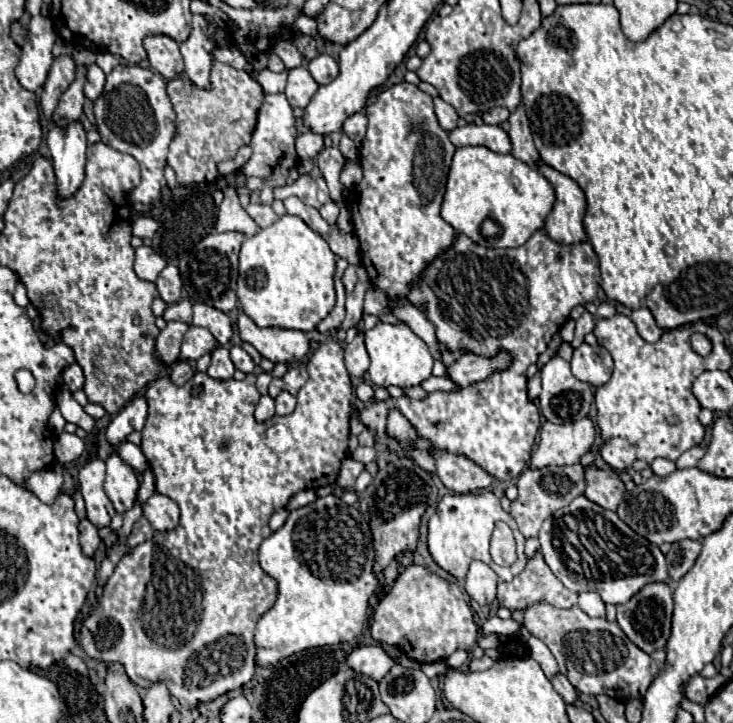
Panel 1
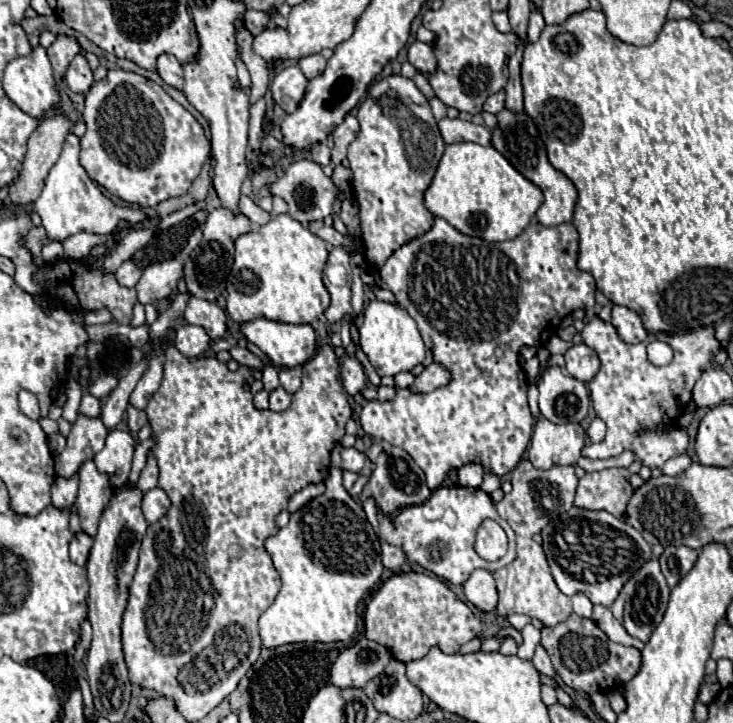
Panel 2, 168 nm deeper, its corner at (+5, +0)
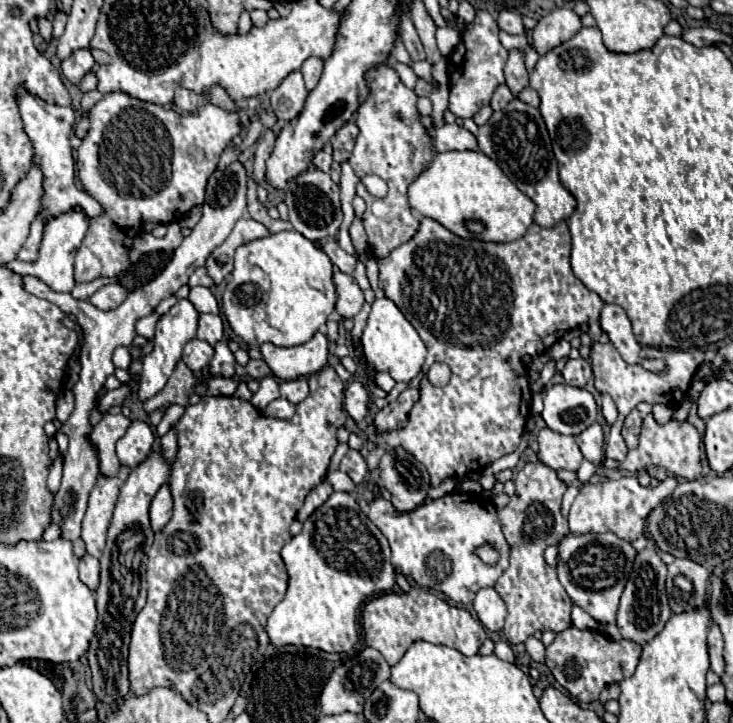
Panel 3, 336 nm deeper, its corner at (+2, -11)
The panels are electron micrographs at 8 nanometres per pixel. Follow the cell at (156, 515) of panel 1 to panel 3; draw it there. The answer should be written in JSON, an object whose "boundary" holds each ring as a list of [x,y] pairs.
{"boundary":[[[163,485],[155,493],[155,497],[151,501],[151,511],[149,511],[149,515],[151,515],[151,527],[153,527],[155,533],[161,531],[167,525],[167,521],[171,519],[171,511],[173,511],[171,491],[169,491],[169,485]]]}

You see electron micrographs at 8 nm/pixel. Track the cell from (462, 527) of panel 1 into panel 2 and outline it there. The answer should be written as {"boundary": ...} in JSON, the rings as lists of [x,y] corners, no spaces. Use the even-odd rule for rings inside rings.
{"boundary":[[[440,486],[432,492],[432,496],[424,504],[406,506],[398,510],[396,516],[384,516],[384,512],[378,510],[378,524],[380,524],[380,538],[384,542],[402,548],[402,552],[410,562],[420,564],[422,568],[434,572],[438,578],[444,578],[450,584],[464,584],[476,568],[496,572],[498,568],[504,568],[516,558],[514,530],[508,526],[508,522],[504,522],[498,516],[492,498],[480,488]],[[486,518],[496,520],[508,536],[508,552],[498,562],[486,562],[474,550],[476,530]]]}

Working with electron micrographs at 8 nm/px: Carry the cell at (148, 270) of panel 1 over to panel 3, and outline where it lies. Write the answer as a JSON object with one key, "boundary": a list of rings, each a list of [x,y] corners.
{"boundary":[[[115,283],[115,285],[101,287],[97,293],[93,293],[93,297],[89,301],[95,307],[107,311],[107,309],[115,309],[117,305],[121,305],[125,297],[127,297],[127,289],[121,283]]]}

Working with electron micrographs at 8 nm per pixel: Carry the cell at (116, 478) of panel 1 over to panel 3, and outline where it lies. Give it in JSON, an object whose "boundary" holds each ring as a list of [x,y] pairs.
{"boundary":[[[133,421],[127,433],[117,441],[117,459],[123,467],[135,469],[151,453],[155,441],[153,429],[143,421]]]}

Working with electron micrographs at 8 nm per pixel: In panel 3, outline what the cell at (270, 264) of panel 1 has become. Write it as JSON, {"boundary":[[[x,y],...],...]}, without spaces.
{"boundary":[[[279,231],[263,239],[255,239],[235,251],[235,269],[223,293],[223,313],[235,335],[251,347],[259,347],[267,341],[271,341],[277,347],[301,345],[309,341],[319,331],[319,327],[325,325],[327,317],[335,309],[337,295],[331,275],[331,259],[327,259],[323,249],[315,247],[315,243],[311,243],[297,231]]]}

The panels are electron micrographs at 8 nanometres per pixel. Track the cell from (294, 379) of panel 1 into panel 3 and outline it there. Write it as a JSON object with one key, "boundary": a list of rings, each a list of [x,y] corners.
{"boundary":[[[299,377],[293,381],[279,381],[279,387],[281,387],[281,397],[285,397],[291,403],[299,403],[309,395],[305,377]]]}

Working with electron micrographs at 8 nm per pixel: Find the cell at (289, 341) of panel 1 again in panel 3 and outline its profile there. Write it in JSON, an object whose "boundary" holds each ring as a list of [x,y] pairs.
{"boundary":[[[317,331],[307,343],[295,347],[275,347],[273,343],[261,345],[263,359],[277,379],[297,379],[321,371],[327,365],[327,337]]]}

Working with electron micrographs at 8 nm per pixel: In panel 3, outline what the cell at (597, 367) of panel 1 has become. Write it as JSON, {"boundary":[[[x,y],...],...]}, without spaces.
{"boundary":[[[579,357],[579,359],[569,359],[567,365],[563,367],[563,379],[567,385],[575,385],[575,387],[585,387],[587,381],[593,377],[591,365],[587,359]]]}

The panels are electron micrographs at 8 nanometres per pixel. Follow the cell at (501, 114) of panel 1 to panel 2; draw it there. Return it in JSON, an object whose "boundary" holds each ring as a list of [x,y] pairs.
{"boundary":[[[504,90],[492,94],[492,96],[484,102],[484,110],[486,110],[486,112],[492,112],[492,114],[500,112],[500,110],[504,108],[504,98],[506,98],[506,96],[504,96]]]}

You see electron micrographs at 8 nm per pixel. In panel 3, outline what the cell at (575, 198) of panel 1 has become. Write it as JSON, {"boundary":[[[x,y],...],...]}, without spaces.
{"boundary":[[[513,99],[503,111],[495,111],[491,119],[479,127],[477,143],[479,143],[479,149],[487,157],[491,157],[527,197],[535,201],[537,209],[535,209],[533,221],[539,227],[551,229],[557,223],[567,221],[571,217],[577,201],[559,181],[557,161],[551,151],[551,139],[547,135],[539,109],[529,107],[519,99]]]}

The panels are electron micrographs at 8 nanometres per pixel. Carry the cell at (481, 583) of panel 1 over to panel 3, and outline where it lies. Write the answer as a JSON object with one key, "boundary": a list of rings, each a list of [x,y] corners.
{"boundary":[[[483,587],[477,591],[475,601],[473,601],[473,609],[475,609],[479,621],[487,629],[491,629],[491,631],[503,629],[503,619],[507,615],[507,607],[493,587]]]}

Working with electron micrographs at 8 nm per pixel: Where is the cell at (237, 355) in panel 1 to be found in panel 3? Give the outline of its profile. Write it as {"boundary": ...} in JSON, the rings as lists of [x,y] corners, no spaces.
{"boundary":[[[253,359],[245,365],[245,371],[247,371],[247,375],[251,379],[263,379],[263,377],[271,375],[271,369],[269,369],[269,365],[265,361],[253,361]]]}

